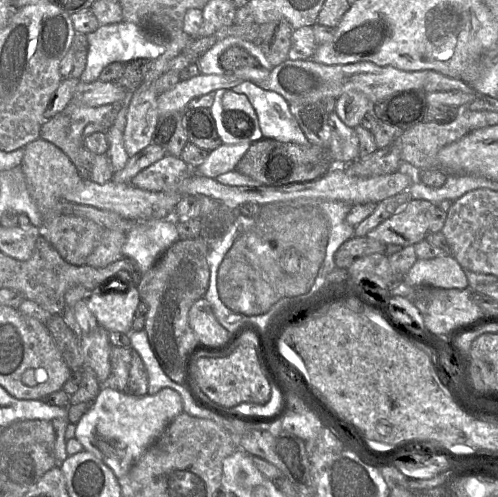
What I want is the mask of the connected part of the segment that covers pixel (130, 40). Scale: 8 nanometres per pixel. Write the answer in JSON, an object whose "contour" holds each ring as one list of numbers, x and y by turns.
{"contour":[[121,21,117,24,100,25,100,27,87,35,89,43,86,67,79,77,80,82,91,83,99,79,101,71,113,62,124,64,136,59,155,60,166,51,165,45,150,41,144,33,144,27]]}

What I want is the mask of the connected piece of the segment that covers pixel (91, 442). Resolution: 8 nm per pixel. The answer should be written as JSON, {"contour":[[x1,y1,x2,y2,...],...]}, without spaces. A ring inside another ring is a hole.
{"contour":[[101,385,91,409,75,425,74,438,84,450,108,466,119,479,130,471,144,452,157,441,168,424,182,412,182,399,171,388,163,388,155,395,133,396]]}

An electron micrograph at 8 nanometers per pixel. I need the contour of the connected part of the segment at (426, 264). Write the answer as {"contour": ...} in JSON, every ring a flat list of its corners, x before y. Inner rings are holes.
{"contour":[[451,254,432,259,417,259,400,278,409,286,432,286,443,289,467,289,465,270]]}

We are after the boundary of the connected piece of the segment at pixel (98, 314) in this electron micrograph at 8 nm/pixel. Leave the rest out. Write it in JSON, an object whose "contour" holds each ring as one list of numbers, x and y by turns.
{"contour":[[106,283,98,287,98,290,92,291,86,303,99,326,108,332,129,335,140,296,135,283,123,283]]}

